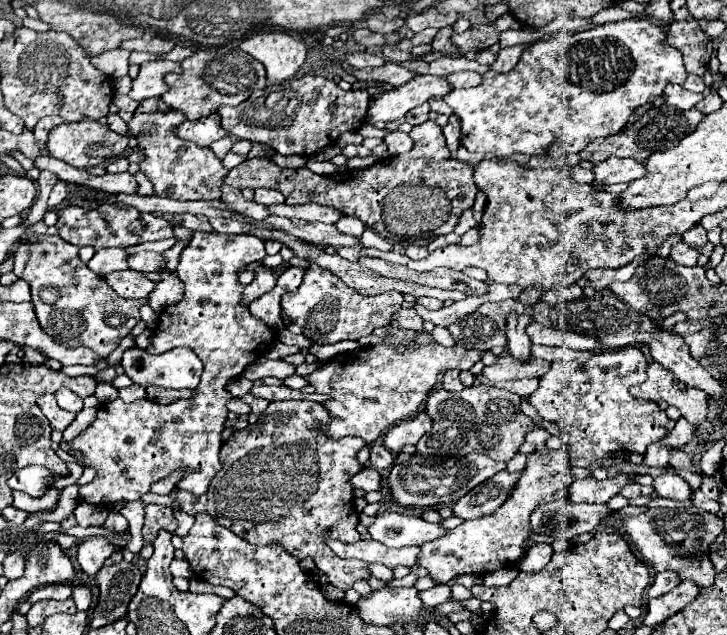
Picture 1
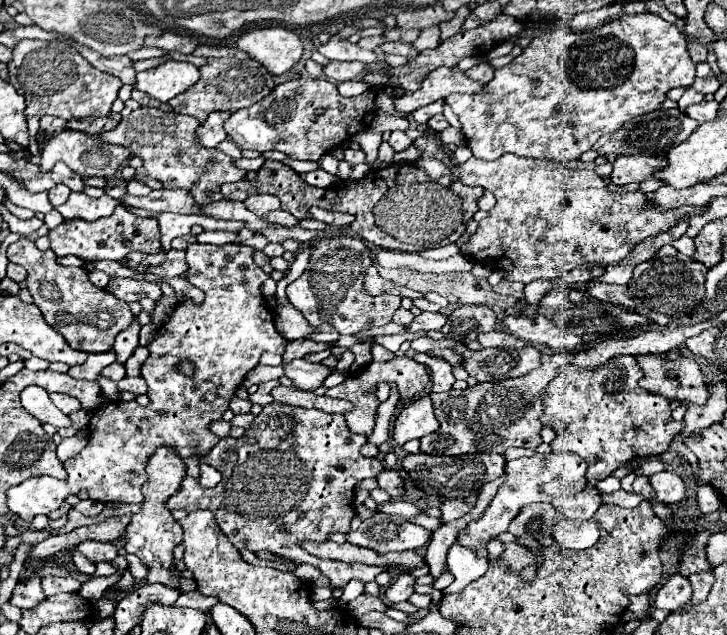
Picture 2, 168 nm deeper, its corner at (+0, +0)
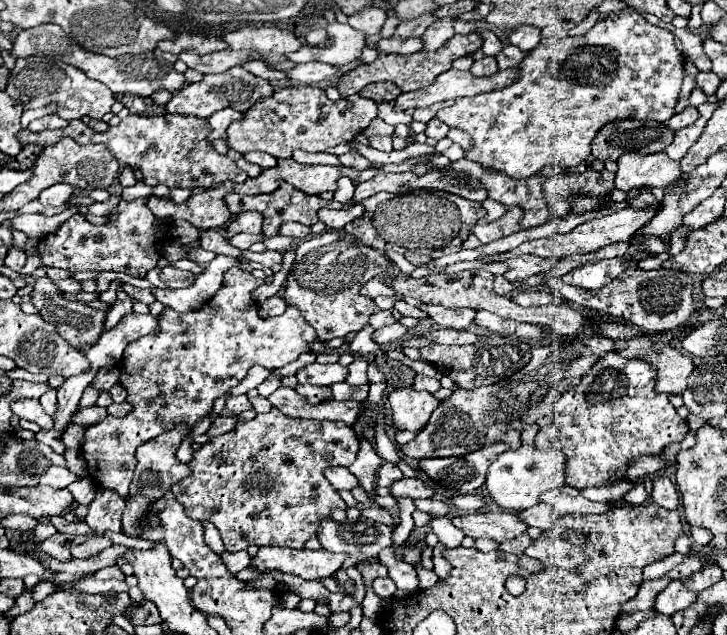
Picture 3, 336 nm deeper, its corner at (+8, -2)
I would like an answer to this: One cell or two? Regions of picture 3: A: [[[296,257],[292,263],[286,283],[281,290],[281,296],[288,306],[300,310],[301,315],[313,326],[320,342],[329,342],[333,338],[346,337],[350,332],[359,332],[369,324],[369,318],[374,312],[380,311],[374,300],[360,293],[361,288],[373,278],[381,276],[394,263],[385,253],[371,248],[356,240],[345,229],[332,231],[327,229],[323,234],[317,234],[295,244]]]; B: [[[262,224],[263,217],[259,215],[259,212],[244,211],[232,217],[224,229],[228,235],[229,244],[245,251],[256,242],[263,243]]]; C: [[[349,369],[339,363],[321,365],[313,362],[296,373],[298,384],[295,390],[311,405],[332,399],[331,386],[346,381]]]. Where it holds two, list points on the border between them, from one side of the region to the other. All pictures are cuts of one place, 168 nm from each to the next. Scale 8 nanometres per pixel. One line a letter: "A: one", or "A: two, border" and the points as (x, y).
A: one
B: two, border (261, 235), (259, 233), (240, 232), (228, 237)
C: two, border (298, 384), (327, 385), (329, 387)

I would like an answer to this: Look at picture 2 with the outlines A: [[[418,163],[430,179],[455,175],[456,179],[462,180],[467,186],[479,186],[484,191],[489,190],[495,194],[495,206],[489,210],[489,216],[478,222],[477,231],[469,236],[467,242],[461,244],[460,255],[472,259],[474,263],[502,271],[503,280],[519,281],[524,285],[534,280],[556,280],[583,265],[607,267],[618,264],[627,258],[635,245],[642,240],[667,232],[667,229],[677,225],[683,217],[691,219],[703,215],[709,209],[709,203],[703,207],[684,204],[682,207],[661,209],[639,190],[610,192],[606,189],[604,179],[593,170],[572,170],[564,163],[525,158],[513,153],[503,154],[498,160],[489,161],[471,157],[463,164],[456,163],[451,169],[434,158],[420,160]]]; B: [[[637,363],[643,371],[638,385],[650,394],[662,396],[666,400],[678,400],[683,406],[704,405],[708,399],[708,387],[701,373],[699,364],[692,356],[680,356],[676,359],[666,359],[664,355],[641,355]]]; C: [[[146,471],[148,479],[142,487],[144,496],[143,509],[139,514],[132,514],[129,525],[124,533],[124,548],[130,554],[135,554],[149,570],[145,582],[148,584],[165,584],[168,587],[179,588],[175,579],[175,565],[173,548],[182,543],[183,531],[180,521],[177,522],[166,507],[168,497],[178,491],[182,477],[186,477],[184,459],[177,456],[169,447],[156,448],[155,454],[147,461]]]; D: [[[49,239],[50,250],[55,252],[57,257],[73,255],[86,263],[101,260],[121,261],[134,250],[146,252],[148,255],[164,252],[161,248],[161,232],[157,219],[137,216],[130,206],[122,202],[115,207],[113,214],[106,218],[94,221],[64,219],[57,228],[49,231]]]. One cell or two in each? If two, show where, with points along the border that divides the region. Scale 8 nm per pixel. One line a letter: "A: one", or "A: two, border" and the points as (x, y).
A: one
B: one
C: one
D: one

